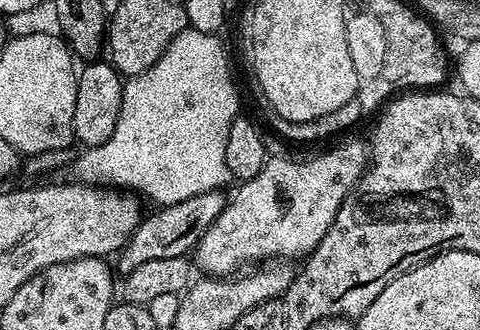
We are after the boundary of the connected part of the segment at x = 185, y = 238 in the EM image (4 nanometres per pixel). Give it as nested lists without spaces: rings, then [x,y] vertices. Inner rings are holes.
[[[218,189],[206,191],[202,195],[193,195],[191,199],[182,199],[182,203],[157,208],[157,213],[152,213],[149,217],[147,214],[118,254],[121,269],[119,272],[128,274],[134,271],[134,267],[138,267],[138,263],[147,263],[149,259],[188,257],[210,227],[210,223],[214,223],[214,219],[222,215],[226,204],[224,195]]]

